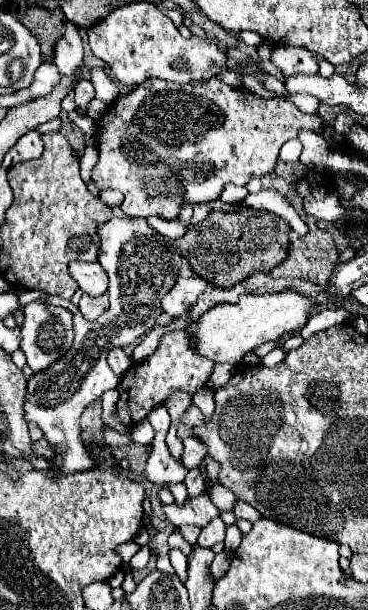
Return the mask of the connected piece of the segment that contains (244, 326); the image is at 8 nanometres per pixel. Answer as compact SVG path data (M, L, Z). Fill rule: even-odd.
M285 290L279 294L243 294L243 298L239 298L235 304L219 304L201 314L199 320L187 326L187 332L201 356L213 362L237 364L257 346L301 330L309 320L311 308L313 302L295 290Z

